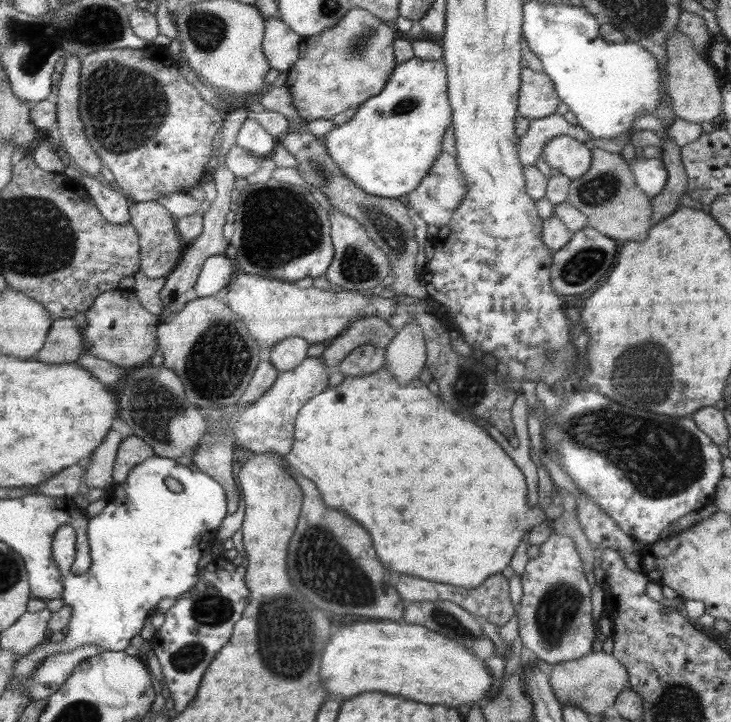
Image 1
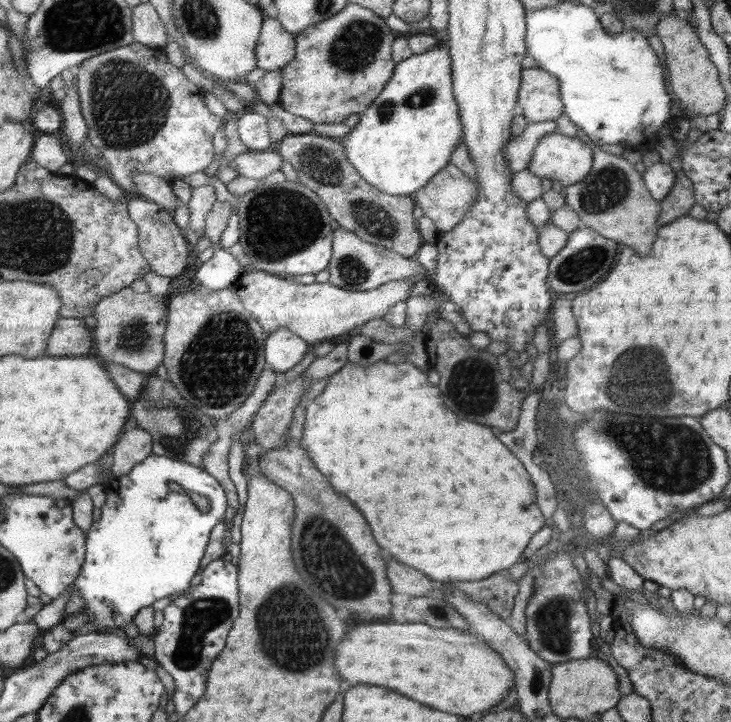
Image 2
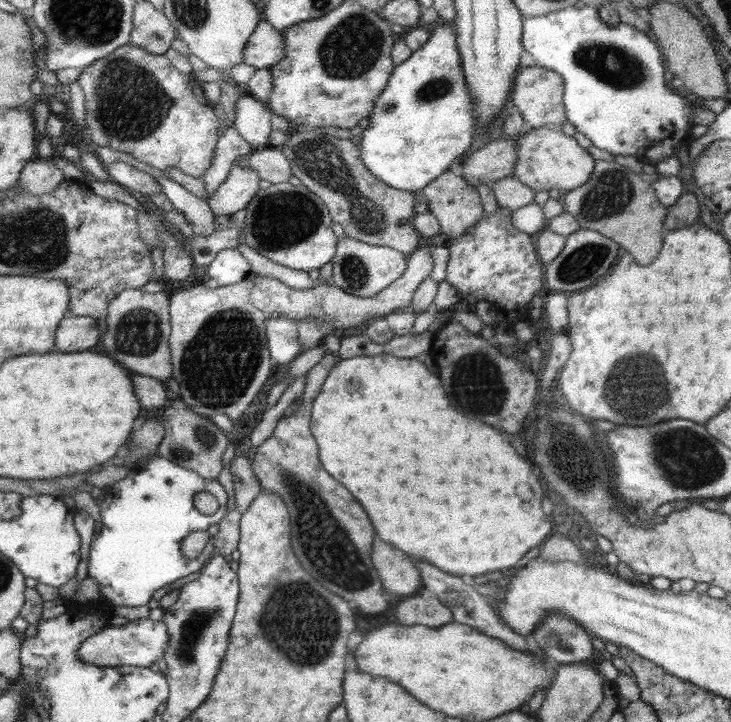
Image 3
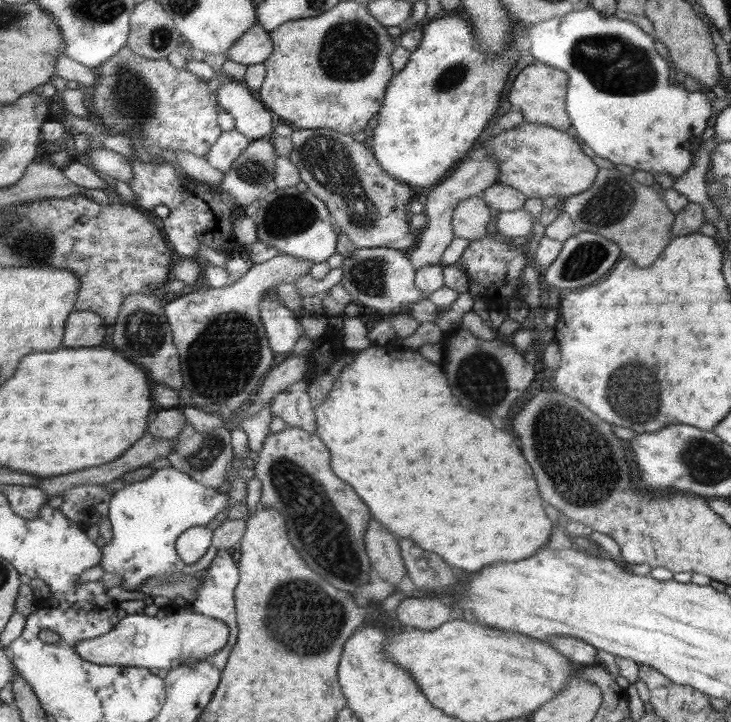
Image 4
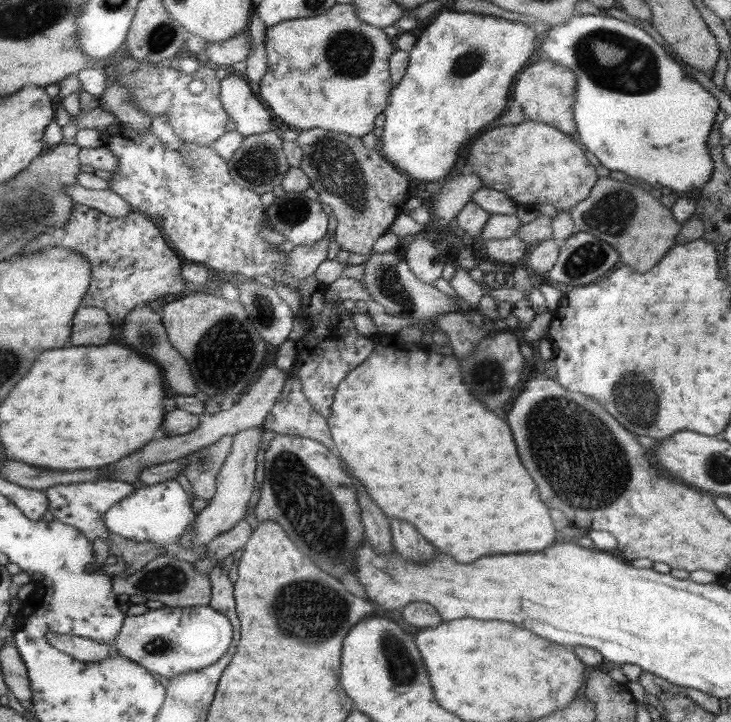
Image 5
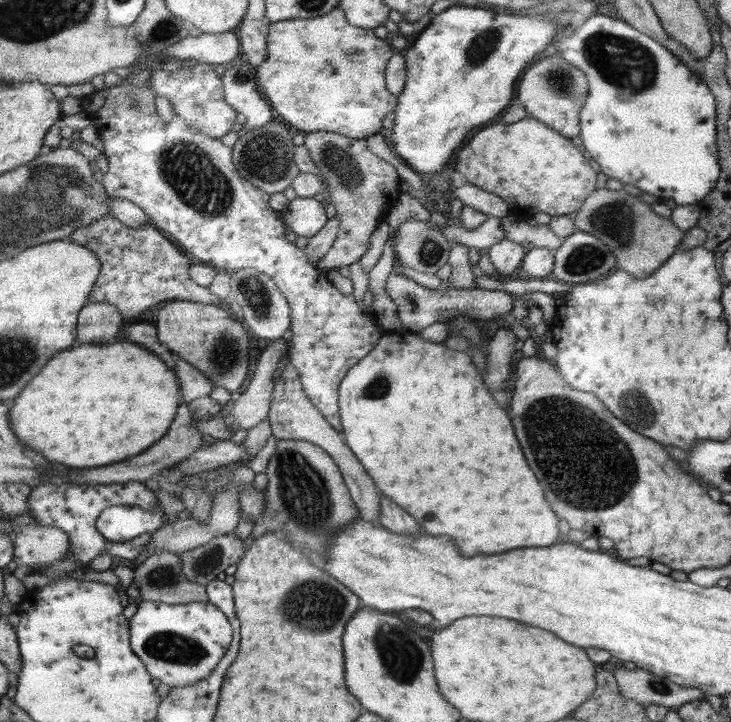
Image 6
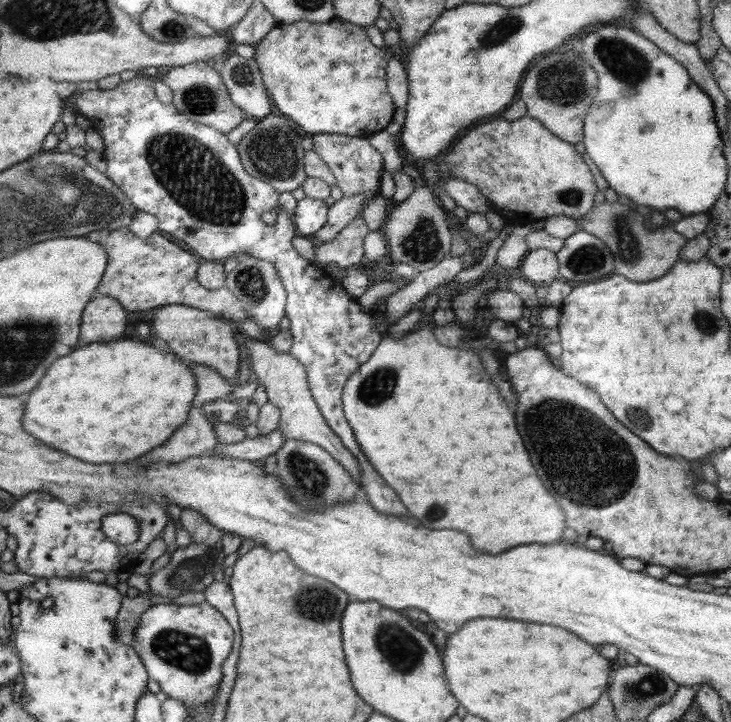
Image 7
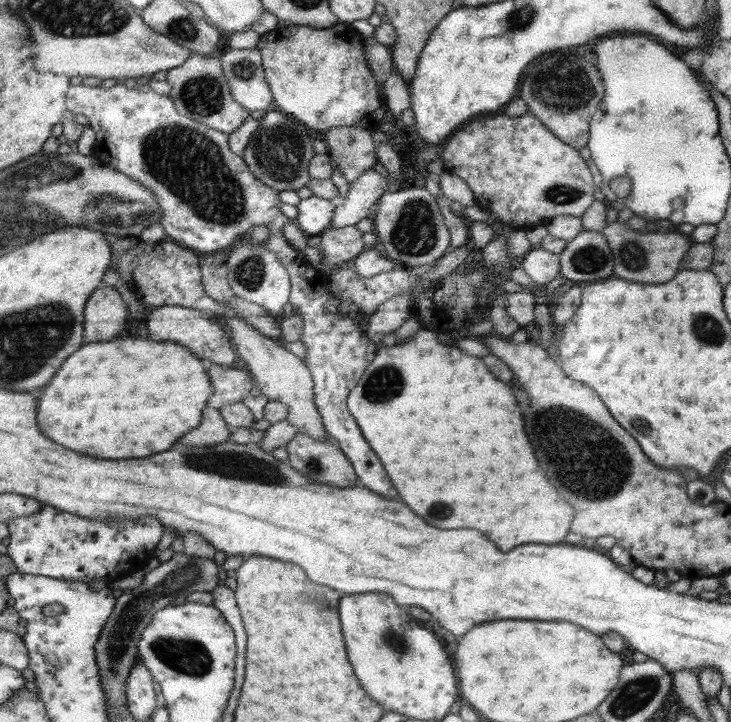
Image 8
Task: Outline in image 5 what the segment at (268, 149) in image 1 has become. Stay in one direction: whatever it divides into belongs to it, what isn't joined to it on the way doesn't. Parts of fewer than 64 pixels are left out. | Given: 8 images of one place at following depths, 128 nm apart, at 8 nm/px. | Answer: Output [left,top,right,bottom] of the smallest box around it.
[220,71,272,137]

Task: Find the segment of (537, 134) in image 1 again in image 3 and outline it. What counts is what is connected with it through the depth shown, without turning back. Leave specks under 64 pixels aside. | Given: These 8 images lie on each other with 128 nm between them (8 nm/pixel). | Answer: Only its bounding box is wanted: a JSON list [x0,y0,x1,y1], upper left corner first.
[462,135,521,188]

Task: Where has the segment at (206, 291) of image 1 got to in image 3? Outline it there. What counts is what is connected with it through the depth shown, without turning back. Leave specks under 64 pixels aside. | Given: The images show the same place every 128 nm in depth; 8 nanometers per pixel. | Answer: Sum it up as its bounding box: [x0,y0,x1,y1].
[207,248,252,286]

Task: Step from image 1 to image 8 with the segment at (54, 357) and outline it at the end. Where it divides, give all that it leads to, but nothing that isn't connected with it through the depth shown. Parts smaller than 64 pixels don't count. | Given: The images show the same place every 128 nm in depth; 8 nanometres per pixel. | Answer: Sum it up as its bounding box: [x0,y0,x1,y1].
[83,286,129,342]

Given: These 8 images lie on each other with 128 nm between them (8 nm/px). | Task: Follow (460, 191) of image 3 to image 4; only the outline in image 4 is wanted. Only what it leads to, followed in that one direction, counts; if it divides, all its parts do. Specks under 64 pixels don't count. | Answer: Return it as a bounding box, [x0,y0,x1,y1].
[452,196,492,242]

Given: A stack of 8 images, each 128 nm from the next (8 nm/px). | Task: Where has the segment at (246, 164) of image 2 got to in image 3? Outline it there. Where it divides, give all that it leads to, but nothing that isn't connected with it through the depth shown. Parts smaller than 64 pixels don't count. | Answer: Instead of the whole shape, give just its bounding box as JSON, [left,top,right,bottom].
[247,148,292,184]

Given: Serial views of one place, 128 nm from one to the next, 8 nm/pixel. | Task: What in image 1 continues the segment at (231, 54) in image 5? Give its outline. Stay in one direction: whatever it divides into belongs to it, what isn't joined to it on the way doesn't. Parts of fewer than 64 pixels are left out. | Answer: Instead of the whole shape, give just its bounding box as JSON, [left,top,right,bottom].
[262,19,303,72]

